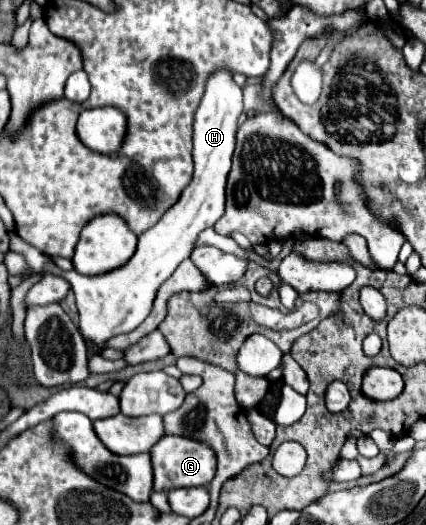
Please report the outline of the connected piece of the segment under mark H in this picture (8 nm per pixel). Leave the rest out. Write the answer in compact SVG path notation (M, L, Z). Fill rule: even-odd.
M223 69L215 71L209 77L205 95L195 113L193 179L183 189L179 201L159 219L159 223L139 235L137 251L127 261L127 267L119 267L119 271L111 271L111 275L95 277L79 275L75 269L67 273L63 271L63 277L69 281L77 297L81 335L93 355L99 355L111 337L129 333L147 319L161 283L175 271L175 267L179 267L183 259L191 257L199 233L207 227L213 227L223 217L225 183L235 149L237 119L243 113L243 93L241 87L235 85L231 75L231 71Z

